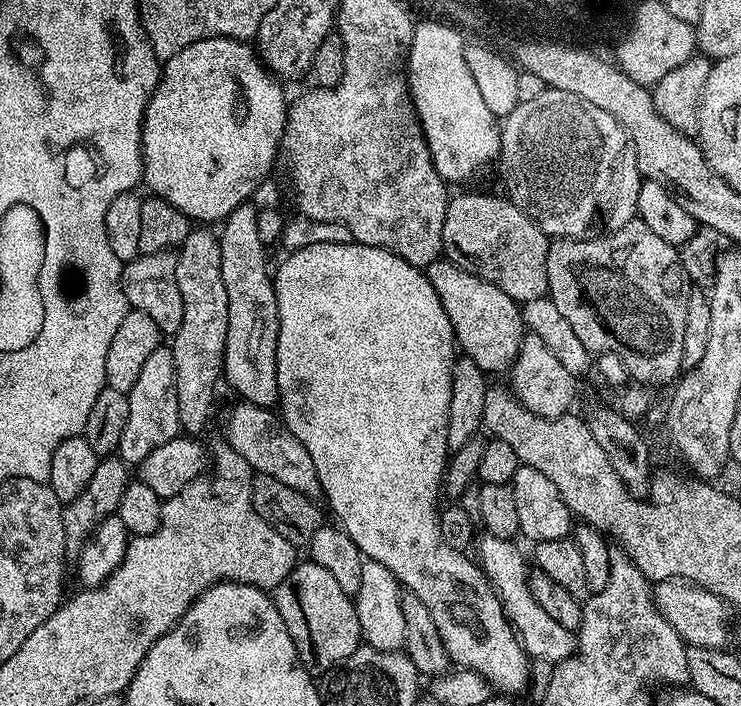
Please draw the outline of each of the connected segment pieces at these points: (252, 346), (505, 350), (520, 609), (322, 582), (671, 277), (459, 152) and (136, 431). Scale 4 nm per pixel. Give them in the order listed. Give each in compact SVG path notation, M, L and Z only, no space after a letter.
M255 203L239 204L223 221L218 239L222 250L222 286L226 286L228 329L223 379L241 401L272 408L279 401L276 377L278 350L278 302L273 273L268 272L269 249L258 234Z
M447 258L430 262L426 275L430 286L434 286L434 294L438 294L442 302L442 310L446 310L446 318L450 318L459 351L478 362L486 374L507 373L520 355L520 344L526 335L521 305L512 300L510 294L502 294L498 286L474 274L466 274L462 266Z
M487 534L481 535L480 556L478 563L484 569L484 577L490 581L492 588L496 591L496 596L502 602L504 612L508 615L508 620L512 624L512 630L520 638L520 644L528 653L529 657L540 660L552 660L559 662L567 656L573 655L578 647L577 637L566 626L561 626L559 622L554 622L546 610L538 604L534 594L530 594L528 585L528 573L530 564L524 561L524 556L520 553L520 548L516 545L515 539L496 538Z
M311 562L297 563L292 572L286 574L286 578L274 589L274 599L278 606L278 614L282 614L282 622L286 622L286 630L307 672L327 674L338 667L343 660L350 658L350 654L354 654L356 648L361 647L355 599L348 596L346 590L342 590L342 586L338 586L338 581L334 578L334 574L330 574L330 570L322 570L322 566Z
M635 218L620 229L595 238L553 239L548 245L546 274L548 296L589 352L618 354L618 358L626 362L629 377L637 385L671 385L681 375L684 368L682 337L686 331L689 289L684 288L686 277L677 245L662 242L662 238L652 233L646 222Z
M424 18L412 30L412 45L408 51L408 92L412 95L412 105L420 117L420 128L428 143L434 166L438 174L449 185L455 186L471 176L479 174L483 168L497 163L500 154L500 124L498 117L490 114L486 102L482 102L482 93L474 82L470 70L466 70L465 37L455 28L451 28L440 18Z
M161 346L154 350L154 354L150 354L138 374L138 382L134 382L127 394L130 415L126 418L126 430L122 430L118 456L129 466L139 466L146 454L150 454L150 450L166 446L166 442L170 442L182 432L178 418L178 390L171 347Z

